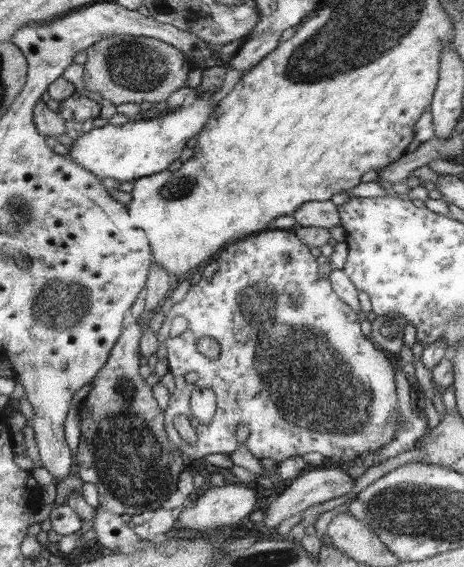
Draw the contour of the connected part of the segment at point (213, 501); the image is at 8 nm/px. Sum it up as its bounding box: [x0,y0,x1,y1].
[174,482,255,532]

